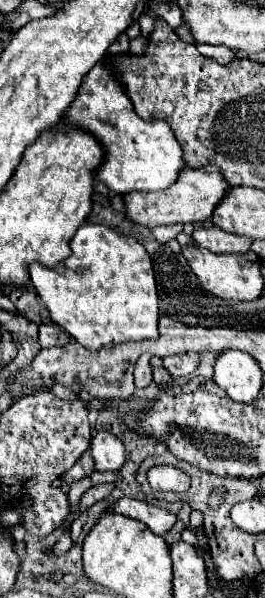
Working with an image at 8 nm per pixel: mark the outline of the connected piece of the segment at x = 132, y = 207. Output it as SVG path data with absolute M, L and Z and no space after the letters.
M206 165L202 169L186 167L182 171L182 175L178 177L178 181L164 191L156 191L156 193L136 191L132 195L124 195L126 217L130 217L130 221L134 221L138 225L144 225L148 229L154 229L158 225L206 221L214 213L216 205L224 199L228 189L230 189L230 185L224 179L222 169L218 169L216 165Z

